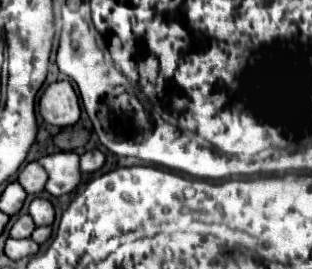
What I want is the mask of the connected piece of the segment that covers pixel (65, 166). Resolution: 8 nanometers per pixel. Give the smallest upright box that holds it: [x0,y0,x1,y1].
[40,152,80,196]

